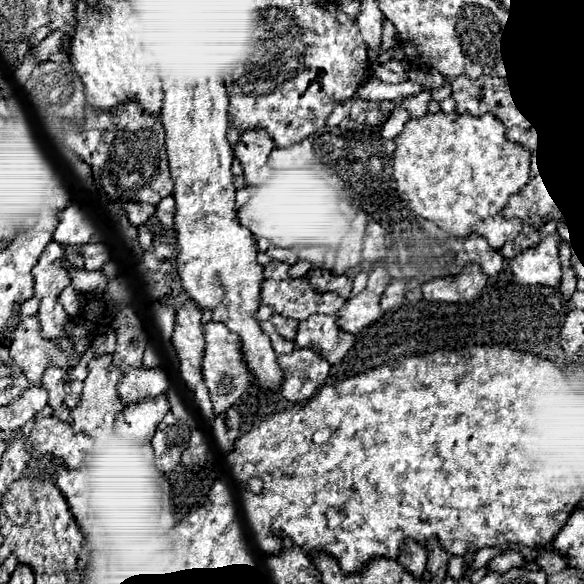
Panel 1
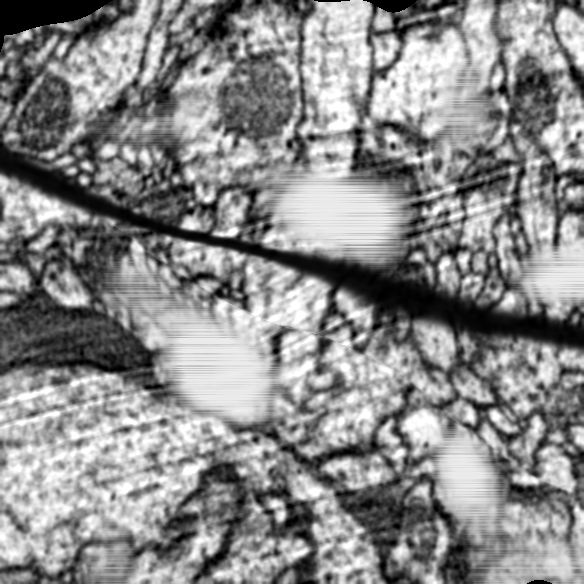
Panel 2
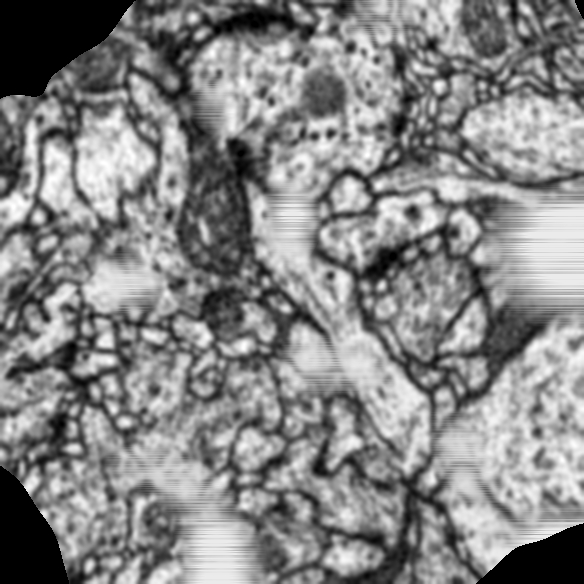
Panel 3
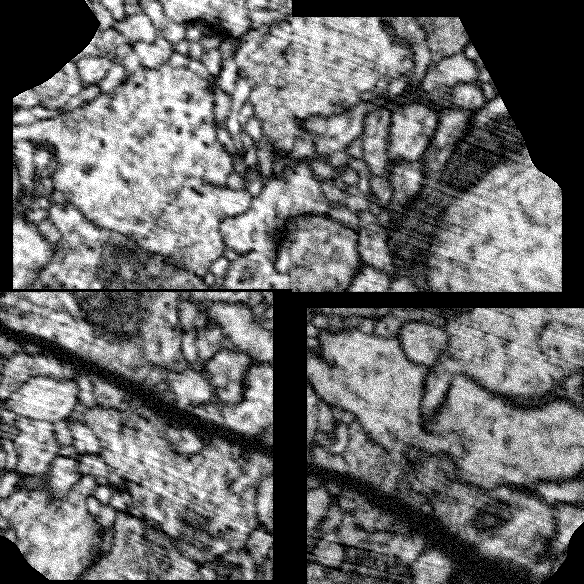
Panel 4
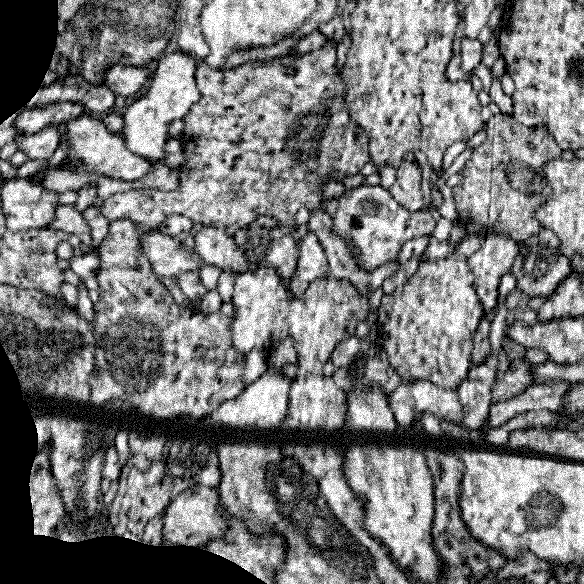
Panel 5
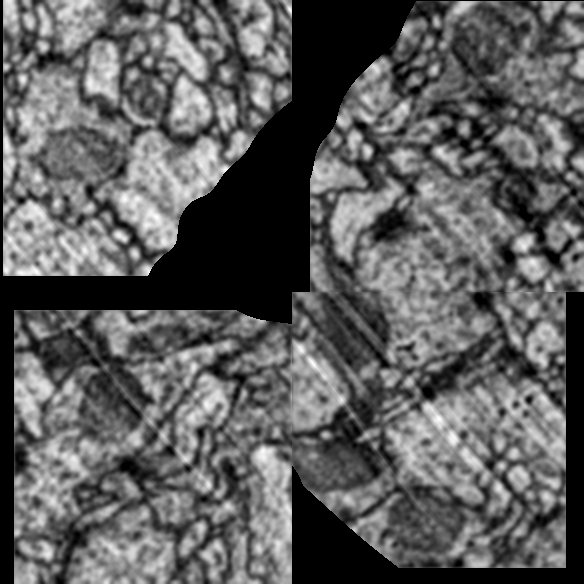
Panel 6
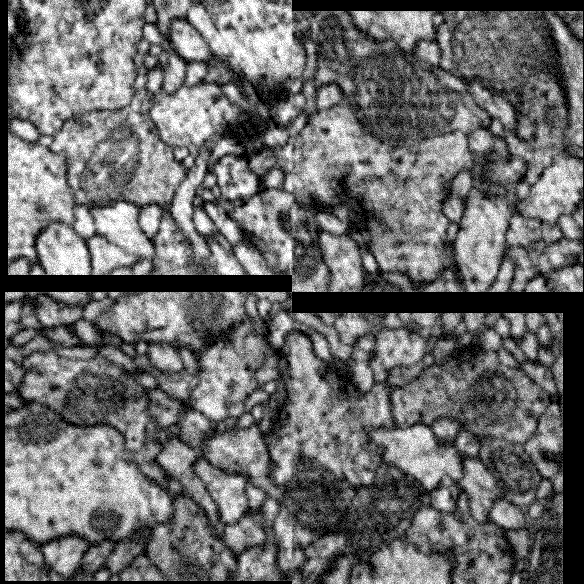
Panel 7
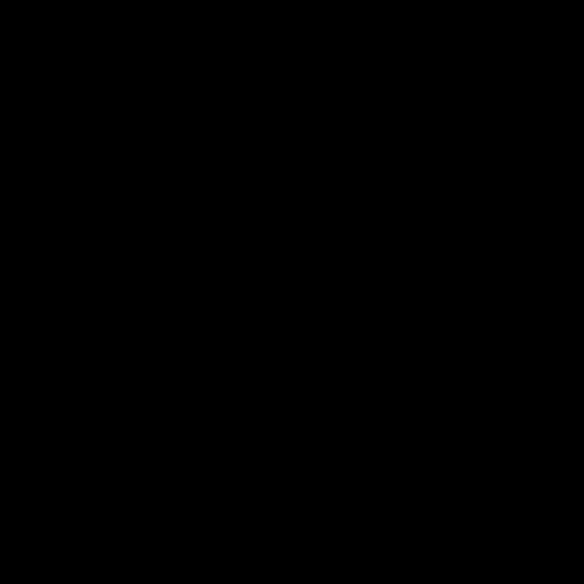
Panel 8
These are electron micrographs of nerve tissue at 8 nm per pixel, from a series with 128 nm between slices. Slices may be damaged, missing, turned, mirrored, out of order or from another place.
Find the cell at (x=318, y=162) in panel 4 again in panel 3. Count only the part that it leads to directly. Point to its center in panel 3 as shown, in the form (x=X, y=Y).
(x=506, y=205)

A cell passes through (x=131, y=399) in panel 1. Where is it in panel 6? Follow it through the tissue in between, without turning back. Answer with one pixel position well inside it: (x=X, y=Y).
(x=580, y=8)

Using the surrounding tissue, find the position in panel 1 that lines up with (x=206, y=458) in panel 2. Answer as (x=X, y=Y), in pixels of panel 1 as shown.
(x=306, y=460)

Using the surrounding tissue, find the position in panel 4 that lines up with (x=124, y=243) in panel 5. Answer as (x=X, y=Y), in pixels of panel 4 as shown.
(x=121, y=451)

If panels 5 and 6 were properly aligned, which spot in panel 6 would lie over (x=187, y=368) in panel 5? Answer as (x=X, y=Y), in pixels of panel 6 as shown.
(x=530, y=67)

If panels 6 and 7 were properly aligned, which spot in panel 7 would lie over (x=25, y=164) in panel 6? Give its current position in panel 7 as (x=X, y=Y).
(x=142, y=129)

